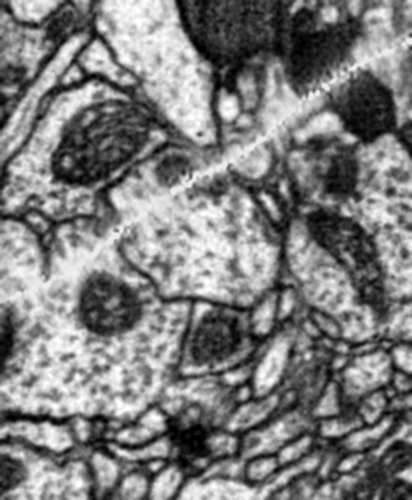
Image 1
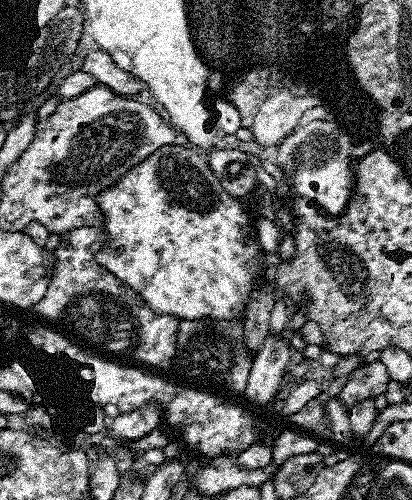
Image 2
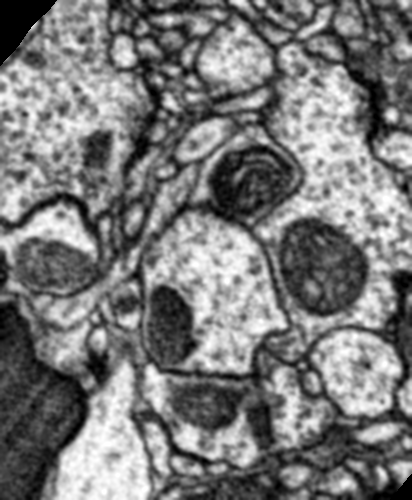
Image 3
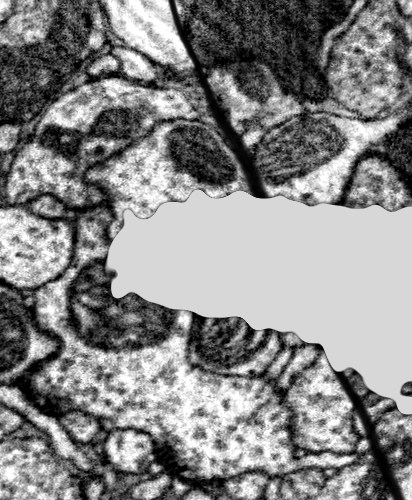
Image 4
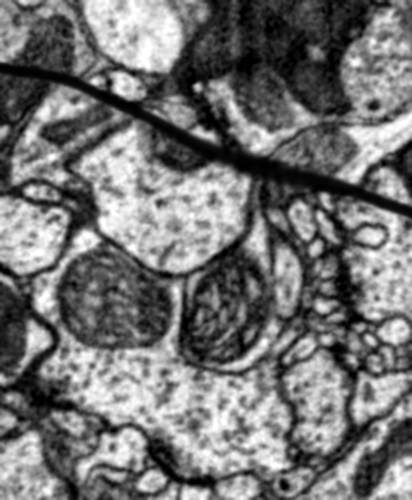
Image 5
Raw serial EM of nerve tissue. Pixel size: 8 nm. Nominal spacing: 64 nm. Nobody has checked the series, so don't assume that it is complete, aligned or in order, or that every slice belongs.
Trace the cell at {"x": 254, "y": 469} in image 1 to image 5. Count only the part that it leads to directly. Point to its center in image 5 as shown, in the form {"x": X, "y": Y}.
{"x": 239, "y": 490}

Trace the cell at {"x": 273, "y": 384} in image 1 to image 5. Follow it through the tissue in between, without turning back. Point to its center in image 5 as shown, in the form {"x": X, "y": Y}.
{"x": 289, "y": 276}

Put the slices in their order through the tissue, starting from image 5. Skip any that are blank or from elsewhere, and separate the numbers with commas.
5, 4, 3, 2, 1

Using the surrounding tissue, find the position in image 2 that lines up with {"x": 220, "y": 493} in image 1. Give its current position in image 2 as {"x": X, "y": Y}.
{"x": 220, "y": 480}

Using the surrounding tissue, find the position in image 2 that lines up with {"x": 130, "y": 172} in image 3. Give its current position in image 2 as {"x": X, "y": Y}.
{"x": 309, "y": 278}

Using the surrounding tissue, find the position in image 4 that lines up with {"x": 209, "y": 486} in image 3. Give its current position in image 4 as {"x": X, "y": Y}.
{"x": 71, "y": 63}

